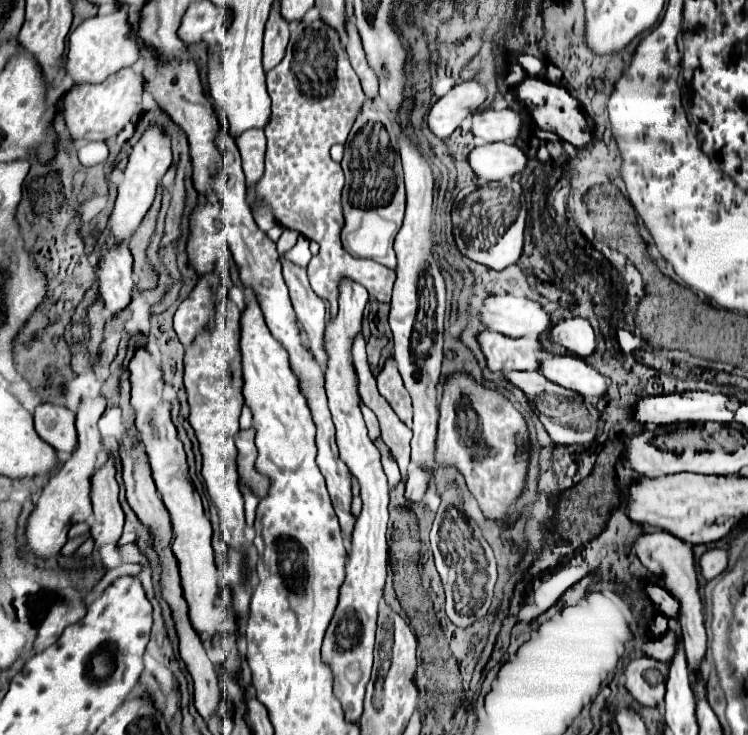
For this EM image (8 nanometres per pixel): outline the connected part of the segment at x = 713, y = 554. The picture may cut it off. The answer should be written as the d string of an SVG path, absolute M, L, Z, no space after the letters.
M714 548L714 550L704 552L700 558L700 566L702 566L702 576L706 580L712 580L712 578L724 574L728 568L728 550Z

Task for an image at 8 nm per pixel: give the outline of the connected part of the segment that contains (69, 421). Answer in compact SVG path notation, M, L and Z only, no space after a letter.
M40 404L34 412L34 426L36 432L56 448L58 458L64 462L76 450L76 414L66 406L54 404Z

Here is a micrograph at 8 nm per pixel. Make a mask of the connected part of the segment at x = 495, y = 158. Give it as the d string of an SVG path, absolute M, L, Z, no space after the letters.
M506 142L474 148L468 160L474 172L478 174L480 184L512 178L524 172L528 166L528 154L520 146L506 144Z

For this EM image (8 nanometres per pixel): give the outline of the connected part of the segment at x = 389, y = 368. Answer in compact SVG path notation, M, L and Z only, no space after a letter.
M394 356L386 358L386 362L384 362L380 374L376 376L376 380L378 380L380 394L388 400L388 404L398 414L398 418L408 428L412 428L412 398L410 398L408 390L404 388L404 382L402 382L402 378L398 374Z

